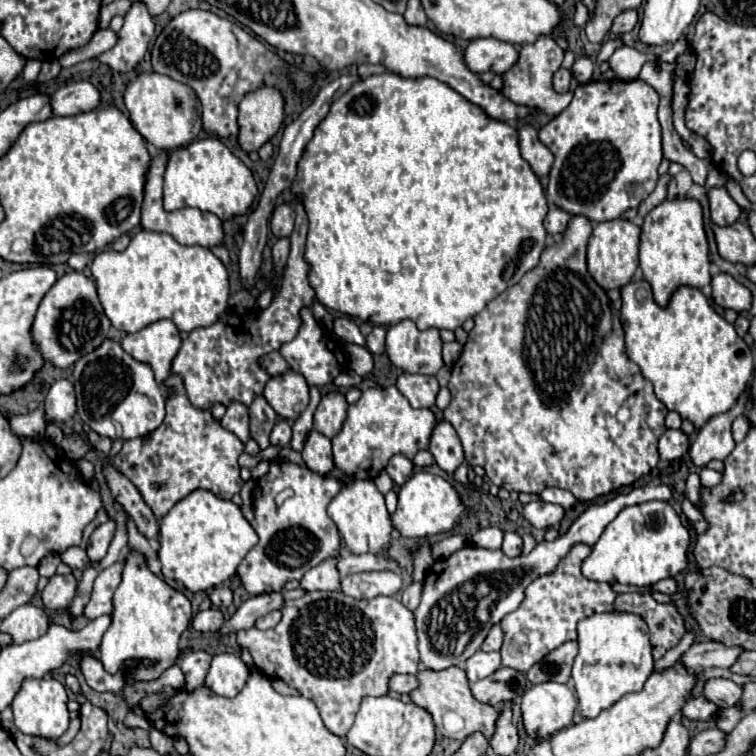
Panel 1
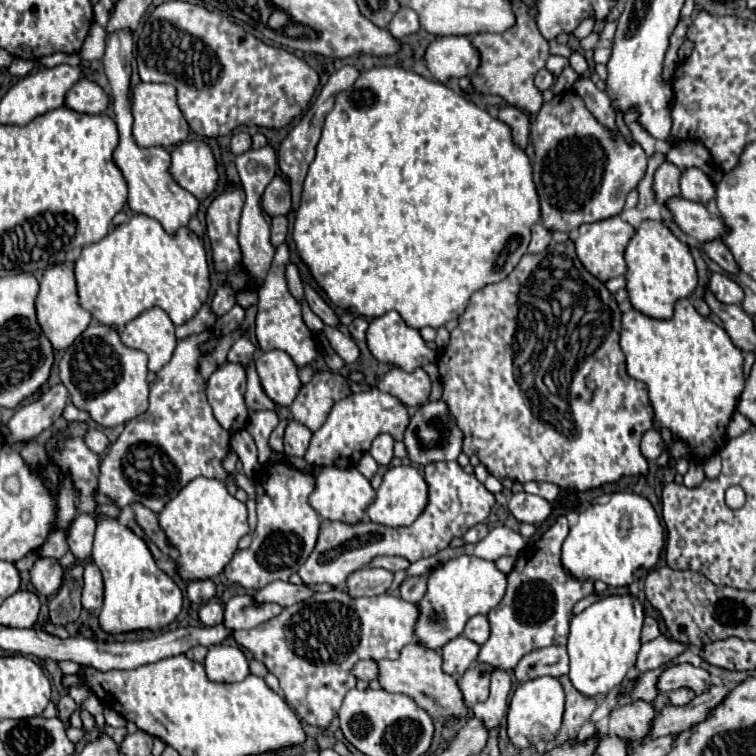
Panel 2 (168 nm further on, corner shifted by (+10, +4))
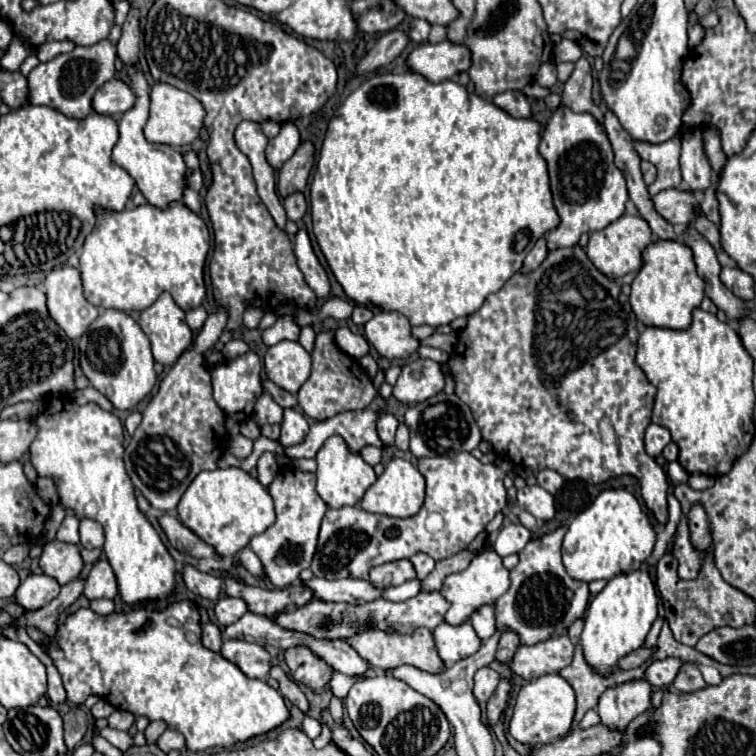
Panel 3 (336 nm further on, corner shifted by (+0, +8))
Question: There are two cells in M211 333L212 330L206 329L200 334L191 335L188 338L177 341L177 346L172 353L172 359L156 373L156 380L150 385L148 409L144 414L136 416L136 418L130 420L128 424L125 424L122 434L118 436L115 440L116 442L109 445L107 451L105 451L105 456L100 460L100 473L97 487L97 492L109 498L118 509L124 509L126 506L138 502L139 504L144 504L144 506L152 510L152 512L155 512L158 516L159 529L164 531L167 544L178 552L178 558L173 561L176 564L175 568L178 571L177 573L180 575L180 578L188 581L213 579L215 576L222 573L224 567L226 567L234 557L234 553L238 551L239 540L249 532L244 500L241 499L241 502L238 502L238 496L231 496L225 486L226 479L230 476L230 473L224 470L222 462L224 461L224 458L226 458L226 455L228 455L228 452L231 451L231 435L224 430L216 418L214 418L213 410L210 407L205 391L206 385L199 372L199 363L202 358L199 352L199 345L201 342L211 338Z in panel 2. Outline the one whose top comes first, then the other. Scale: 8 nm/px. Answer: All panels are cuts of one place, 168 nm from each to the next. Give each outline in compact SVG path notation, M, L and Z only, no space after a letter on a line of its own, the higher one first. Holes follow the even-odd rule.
M212 330L177 341L170 362L156 373L156 380L150 385L149 406L144 414L136 416L125 424L122 434L111 443L101 459L97 492L110 499L118 509L124 509L134 502L159 514L164 506L175 498L180 490L194 478L202 476L226 482L230 473L224 470L222 462L231 451L231 435L214 418L213 410L207 399L206 385L199 372L201 355L199 345L211 338Z
M194 478L172 498L158 516L169 547L178 552L175 568L184 580L213 579L222 573L238 551L238 543L249 532L244 500L231 496L225 483L216 479Z

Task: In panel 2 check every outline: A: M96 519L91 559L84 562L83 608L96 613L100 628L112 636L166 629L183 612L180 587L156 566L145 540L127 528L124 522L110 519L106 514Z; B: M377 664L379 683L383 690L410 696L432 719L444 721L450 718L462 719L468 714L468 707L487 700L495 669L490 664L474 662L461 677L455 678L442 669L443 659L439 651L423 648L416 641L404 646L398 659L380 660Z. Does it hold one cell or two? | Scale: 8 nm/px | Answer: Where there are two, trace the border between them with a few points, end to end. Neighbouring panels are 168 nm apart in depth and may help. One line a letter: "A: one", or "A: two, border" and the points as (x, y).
A: two, border (90, 560), (99, 569), (102, 577), (103, 597), (98, 613)
B: two, border (458, 678), (459, 690), (463, 700), (469, 706)

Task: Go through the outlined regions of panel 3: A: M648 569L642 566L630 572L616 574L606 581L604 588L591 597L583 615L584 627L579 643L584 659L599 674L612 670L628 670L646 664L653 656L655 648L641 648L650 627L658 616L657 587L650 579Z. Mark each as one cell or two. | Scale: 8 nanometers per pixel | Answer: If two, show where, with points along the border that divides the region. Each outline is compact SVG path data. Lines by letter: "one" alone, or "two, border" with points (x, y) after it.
A: two, border (640, 647), (622, 656), (615, 663), (617, 668)

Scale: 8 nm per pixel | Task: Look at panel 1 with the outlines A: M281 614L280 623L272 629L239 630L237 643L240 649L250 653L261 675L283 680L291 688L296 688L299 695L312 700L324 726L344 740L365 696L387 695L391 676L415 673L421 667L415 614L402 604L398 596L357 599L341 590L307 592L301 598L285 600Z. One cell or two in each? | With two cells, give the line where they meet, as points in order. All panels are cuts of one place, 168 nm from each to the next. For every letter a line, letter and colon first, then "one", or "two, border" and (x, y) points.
A: one

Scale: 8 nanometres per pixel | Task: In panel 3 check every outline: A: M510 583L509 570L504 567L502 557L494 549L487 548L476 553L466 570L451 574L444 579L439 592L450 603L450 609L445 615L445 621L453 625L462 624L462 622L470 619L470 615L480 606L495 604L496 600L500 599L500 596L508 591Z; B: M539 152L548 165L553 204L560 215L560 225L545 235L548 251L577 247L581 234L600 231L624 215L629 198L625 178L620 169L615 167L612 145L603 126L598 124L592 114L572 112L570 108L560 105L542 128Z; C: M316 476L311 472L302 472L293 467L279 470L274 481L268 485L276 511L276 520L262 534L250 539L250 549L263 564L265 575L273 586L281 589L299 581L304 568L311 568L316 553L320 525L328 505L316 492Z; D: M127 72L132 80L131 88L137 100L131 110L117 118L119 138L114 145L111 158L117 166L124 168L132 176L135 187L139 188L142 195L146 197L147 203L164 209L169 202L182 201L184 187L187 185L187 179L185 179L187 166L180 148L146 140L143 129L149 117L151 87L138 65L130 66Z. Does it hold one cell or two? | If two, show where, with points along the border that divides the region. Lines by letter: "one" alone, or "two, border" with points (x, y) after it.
A: one
B: one
C: one
D: one

